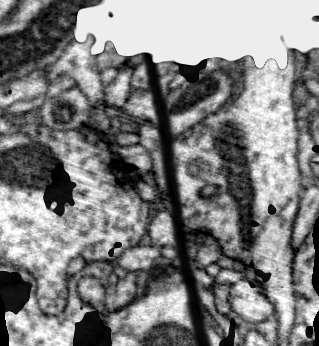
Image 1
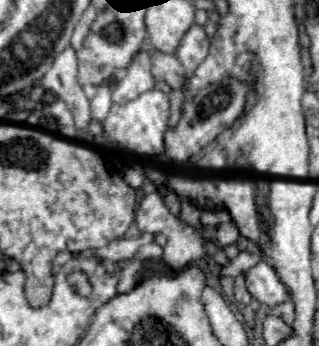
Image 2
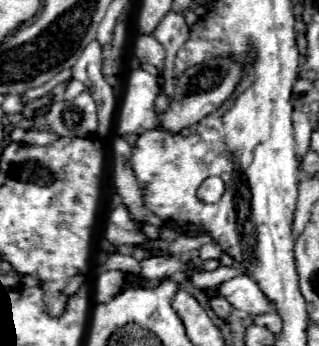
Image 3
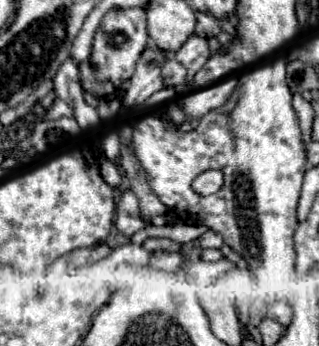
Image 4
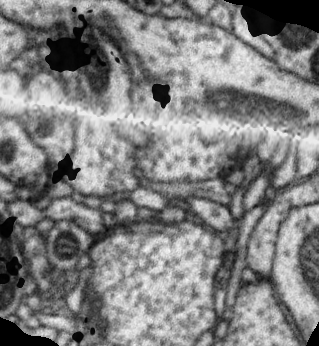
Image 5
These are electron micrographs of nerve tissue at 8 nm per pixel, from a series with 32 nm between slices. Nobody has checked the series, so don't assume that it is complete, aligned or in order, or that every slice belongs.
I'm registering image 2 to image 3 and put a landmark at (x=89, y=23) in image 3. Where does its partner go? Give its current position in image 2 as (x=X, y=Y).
(x=61, y=31)

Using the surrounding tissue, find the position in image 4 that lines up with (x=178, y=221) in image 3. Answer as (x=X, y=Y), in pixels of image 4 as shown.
(x=177, y=209)

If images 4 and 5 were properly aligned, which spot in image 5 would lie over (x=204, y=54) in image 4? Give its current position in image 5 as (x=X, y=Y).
(x=49, y=76)

